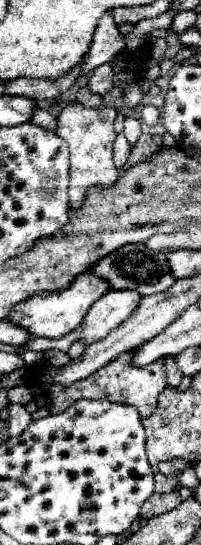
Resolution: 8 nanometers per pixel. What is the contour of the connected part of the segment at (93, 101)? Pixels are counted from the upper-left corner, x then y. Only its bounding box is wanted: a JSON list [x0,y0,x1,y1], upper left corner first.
[76,86,104,108]

